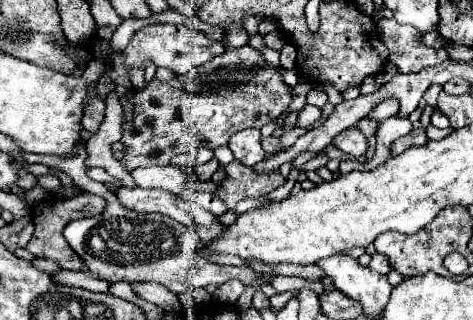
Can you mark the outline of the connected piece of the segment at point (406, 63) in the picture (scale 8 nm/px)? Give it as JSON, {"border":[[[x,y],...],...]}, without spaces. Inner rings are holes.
{"border":[[[380,19],[378,31],[382,41],[388,43],[390,61],[398,65],[402,73],[418,73],[430,65],[450,61],[444,49],[430,49],[422,45],[423,33],[411,25],[400,25],[394,19]]]}

